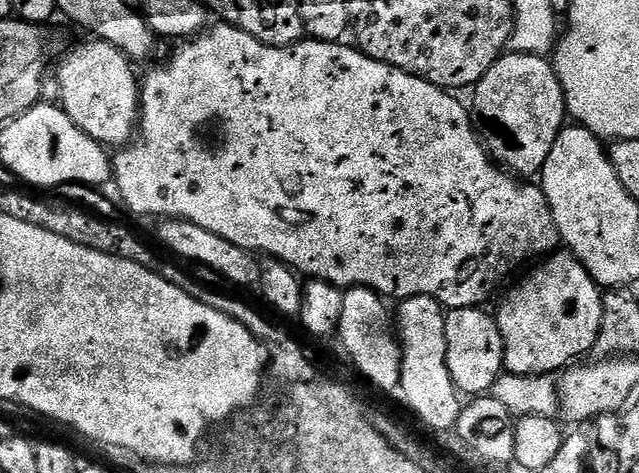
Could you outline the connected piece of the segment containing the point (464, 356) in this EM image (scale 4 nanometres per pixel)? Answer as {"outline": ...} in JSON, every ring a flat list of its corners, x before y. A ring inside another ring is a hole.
{"outline":[[481,307,451,308,446,312,444,338,446,339,446,361,448,374,455,389,473,398,489,393,504,372,504,346,500,338,497,319]]}

